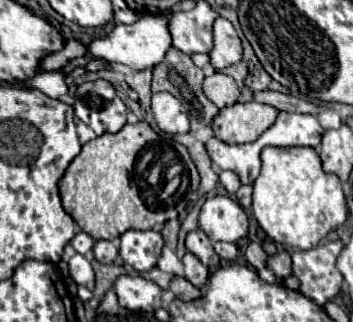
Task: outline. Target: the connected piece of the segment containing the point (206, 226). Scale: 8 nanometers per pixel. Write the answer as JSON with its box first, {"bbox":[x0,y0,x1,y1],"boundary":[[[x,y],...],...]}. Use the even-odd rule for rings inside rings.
{"bbox":[199,195,247,243],"boundary":[[[227,195],[209,197],[201,207],[199,227],[213,241],[237,243],[247,235],[247,223],[245,211]]]}

